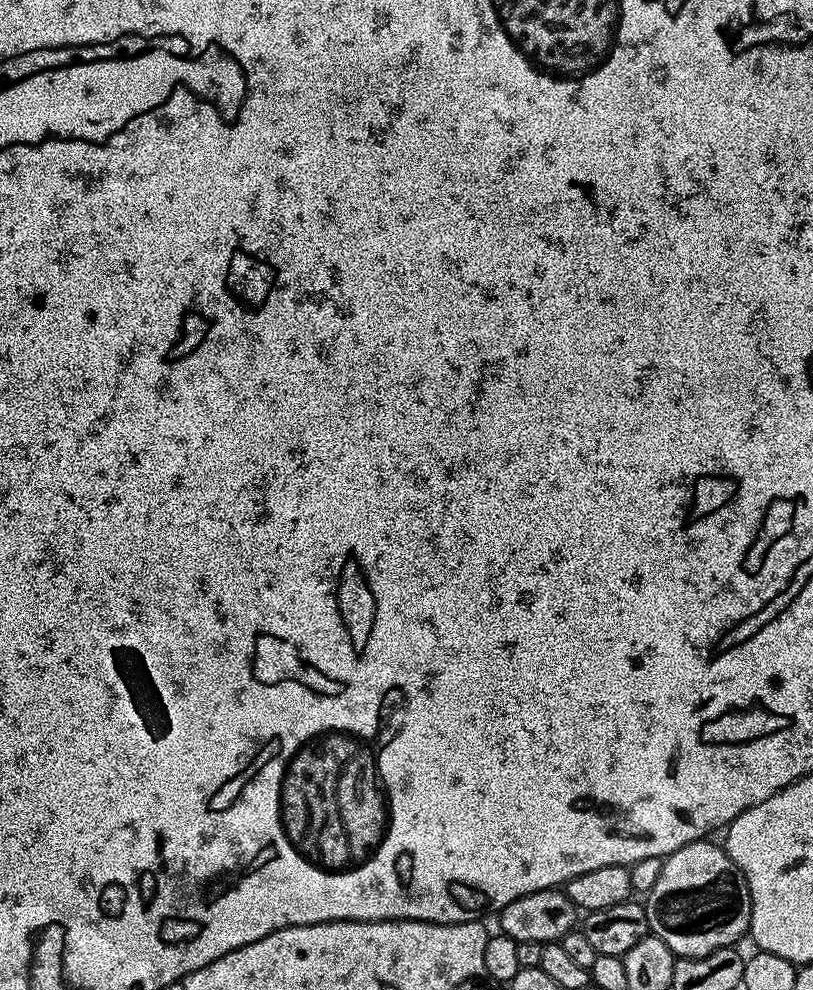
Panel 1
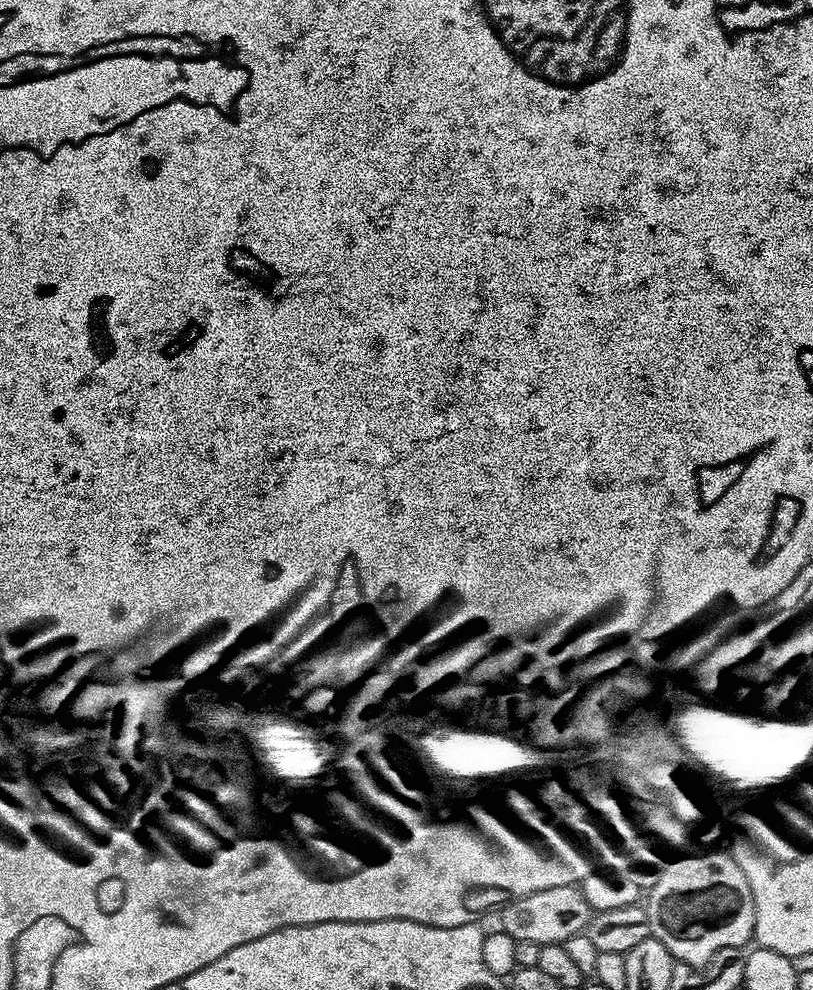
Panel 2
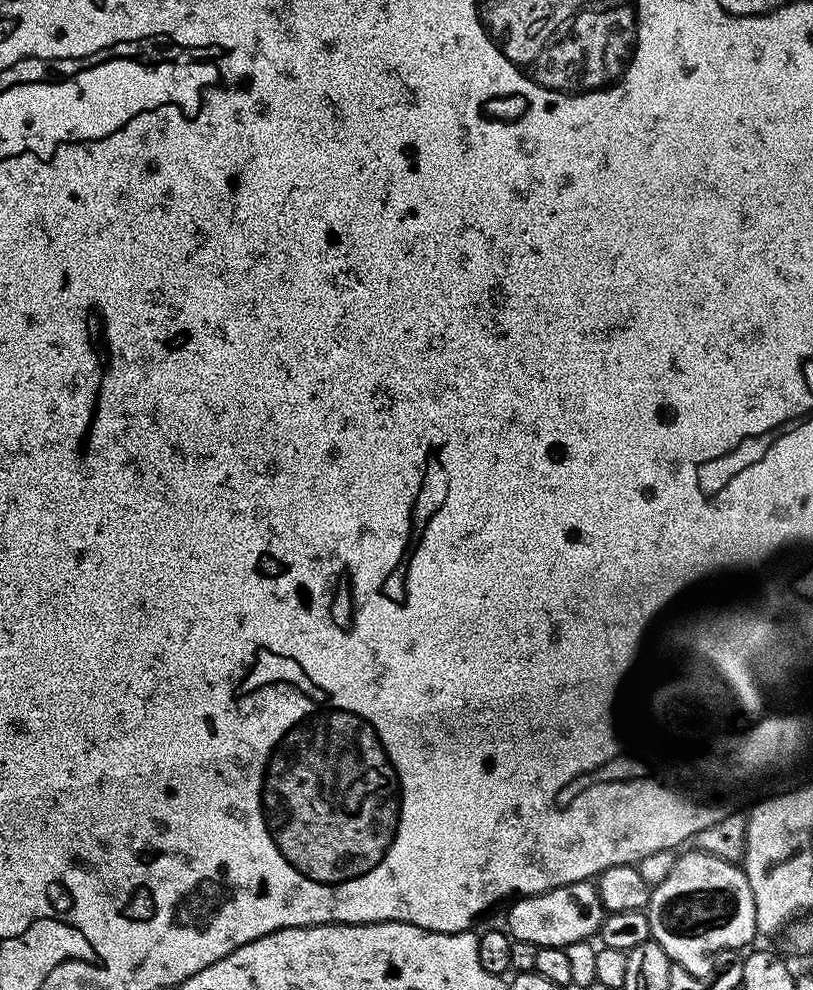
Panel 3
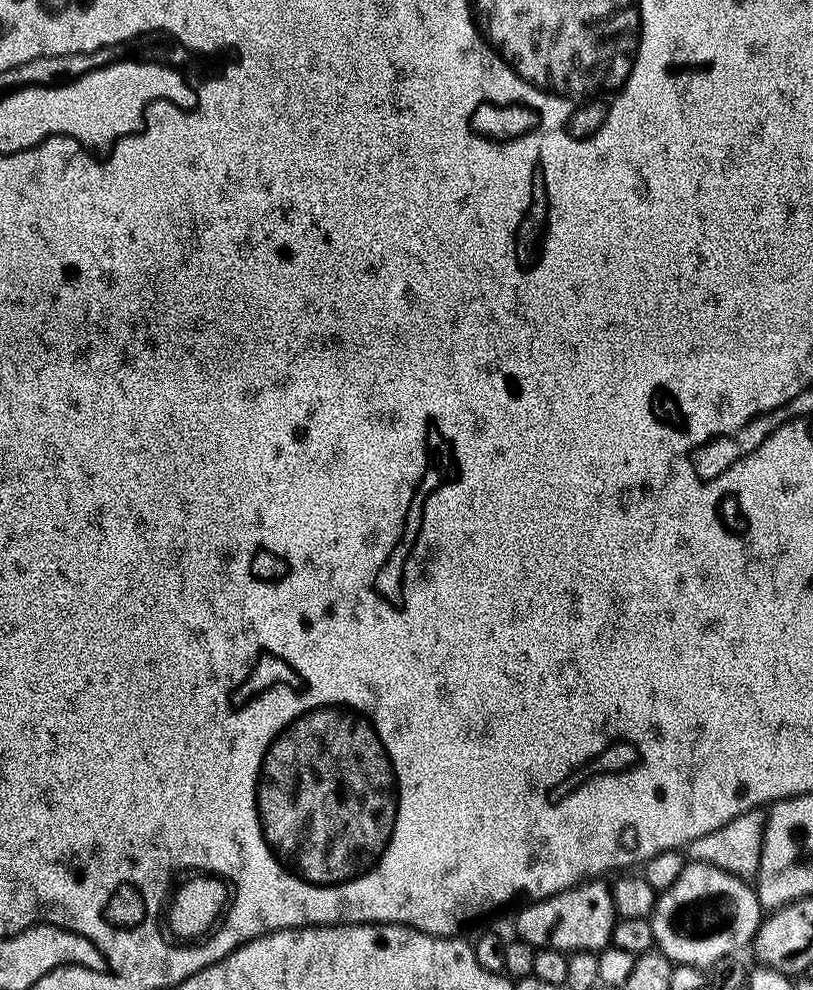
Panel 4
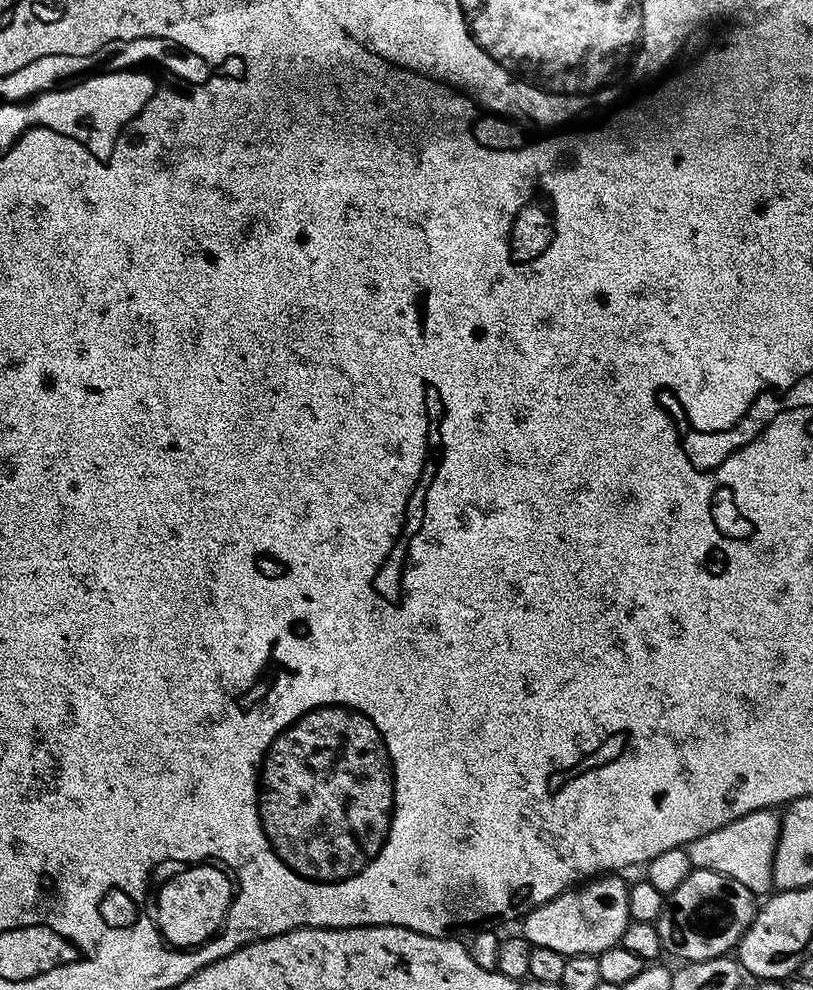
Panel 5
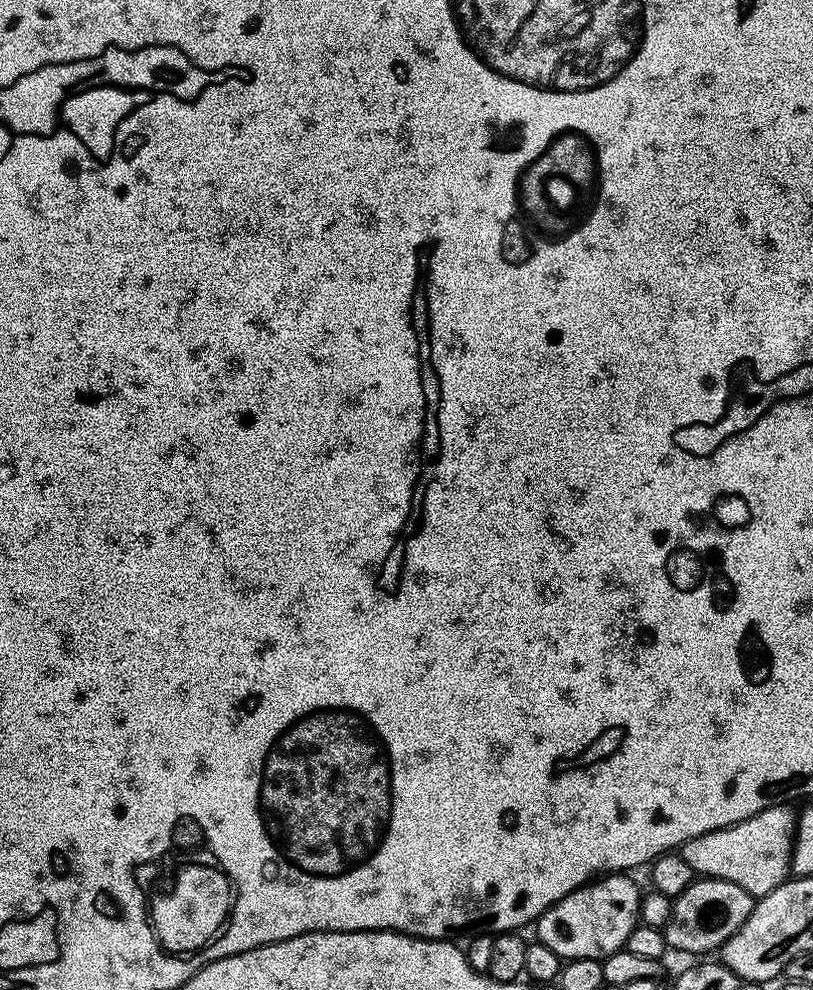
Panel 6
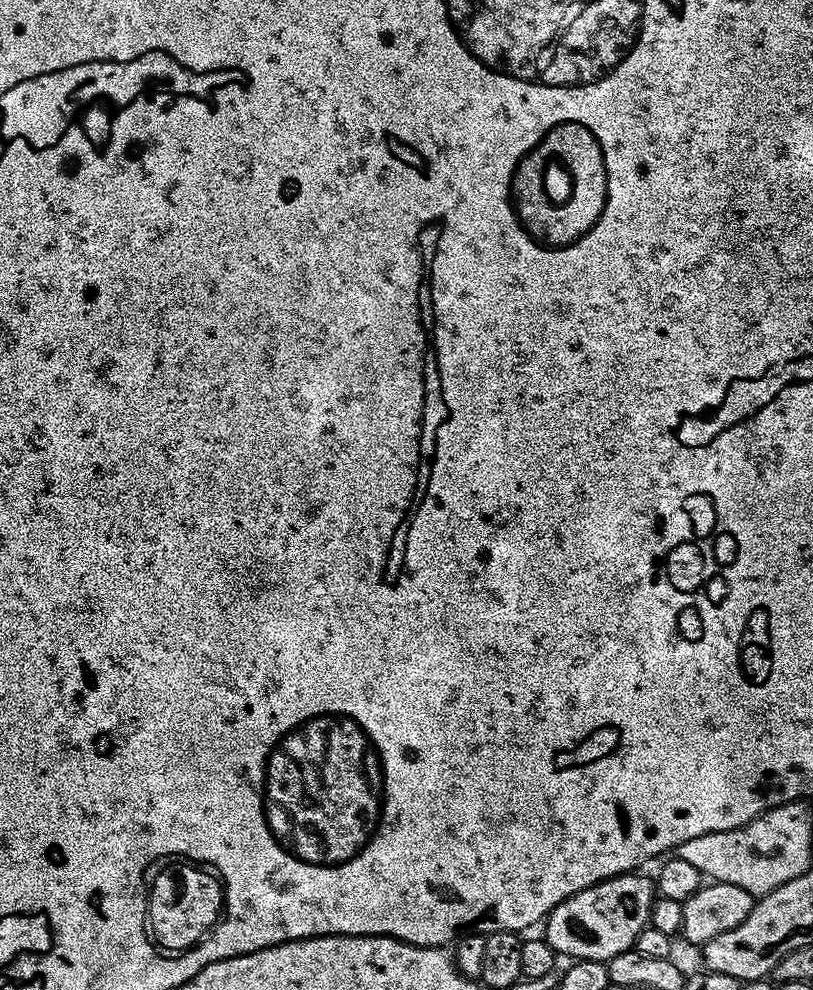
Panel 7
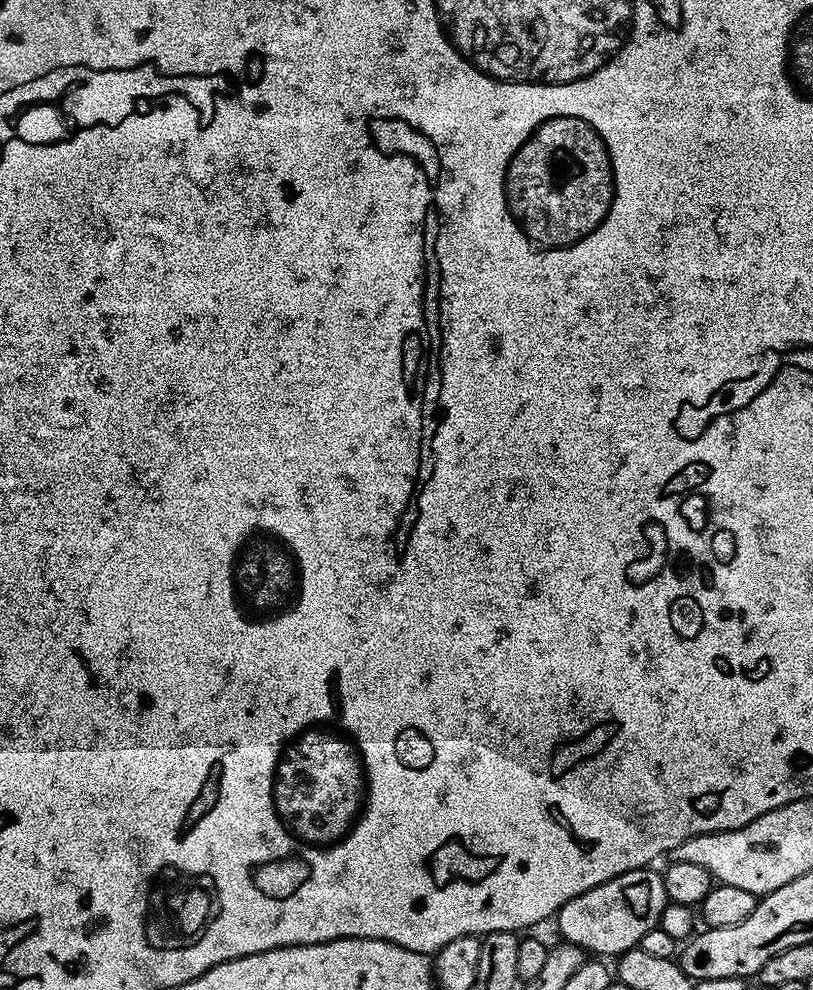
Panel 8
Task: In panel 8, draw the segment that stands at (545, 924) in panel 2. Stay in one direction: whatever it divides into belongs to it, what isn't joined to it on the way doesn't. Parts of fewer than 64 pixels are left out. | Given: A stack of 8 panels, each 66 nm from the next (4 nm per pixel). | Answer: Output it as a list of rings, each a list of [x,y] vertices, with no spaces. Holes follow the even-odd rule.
[[[652,866],[635,868],[566,902],[554,917],[554,924],[560,927],[559,939],[600,958],[618,958],[637,947],[643,936],[658,927],[662,910],[670,903],[664,877],[654,869]]]

